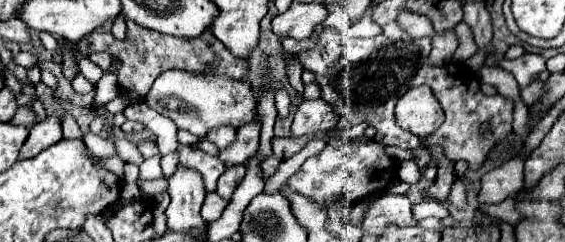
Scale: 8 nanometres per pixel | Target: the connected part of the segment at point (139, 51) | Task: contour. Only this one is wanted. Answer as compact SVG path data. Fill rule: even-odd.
M129 21L125 41L119 41L105 31L93 31L79 41L79 51L83 55L97 51L107 51L117 55L121 59L119 81L117 81L119 87L127 91L137 91L141 97L145 97L145 93L151 89L151 83L157 79L157 75L167 69L187 69L193 73L197 71L197 73L213 73L213 75L217 73L217 75L227 75L231 79L241 79L247 73L243 61L233 57L229 51L225 51L225 47L217 41L217 37L211 35L211 31L203 31L203 35L199 35L197 39L189 39L189 37L173 37L159 31L151 31L147 27Z

